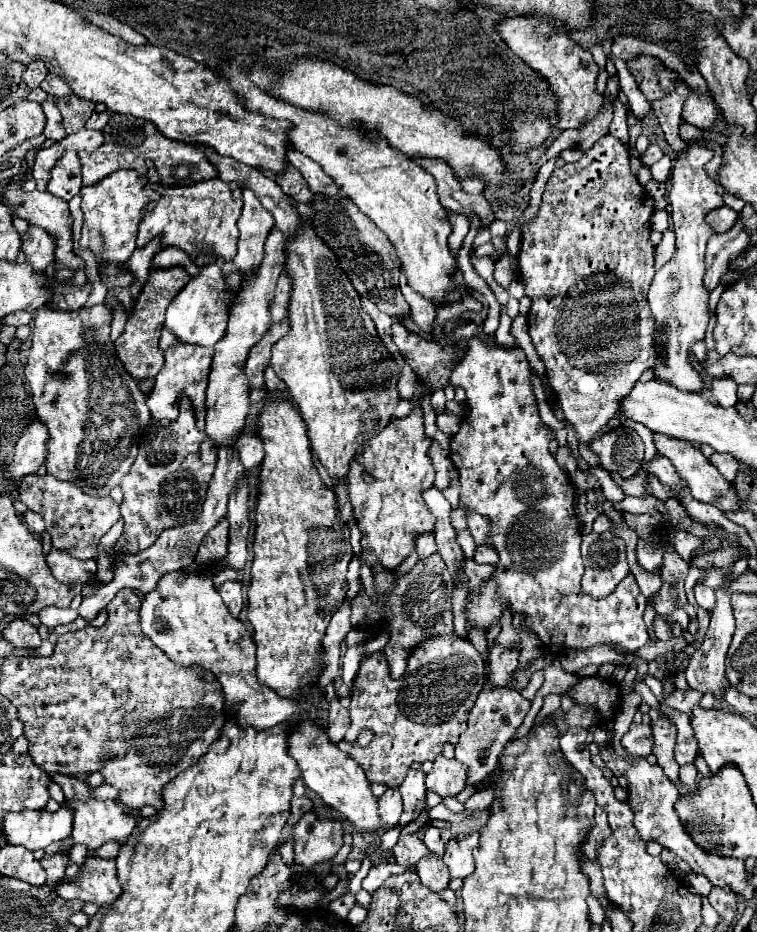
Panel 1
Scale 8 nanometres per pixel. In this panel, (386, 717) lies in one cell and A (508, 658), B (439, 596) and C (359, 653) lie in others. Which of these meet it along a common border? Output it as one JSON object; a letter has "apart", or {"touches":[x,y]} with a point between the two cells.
{"A":{"touches":[485,669]},"B":{"touches":[408,654]},"C":{"touches":[357,671]}}

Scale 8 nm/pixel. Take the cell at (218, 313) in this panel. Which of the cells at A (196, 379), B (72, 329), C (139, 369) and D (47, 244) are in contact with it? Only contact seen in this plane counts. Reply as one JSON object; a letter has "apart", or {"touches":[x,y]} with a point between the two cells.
{"A":{"touches":[185,341]},"B":"apart","C":{"touches":[172,299]},"D":"apart"}

